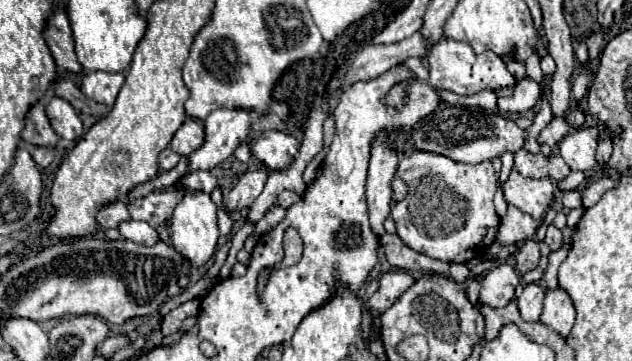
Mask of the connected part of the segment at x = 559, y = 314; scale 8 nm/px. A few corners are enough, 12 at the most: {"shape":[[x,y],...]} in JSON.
{"shape":[[564,289],[546,291],[540,321],[562,337],[576,321]]}

